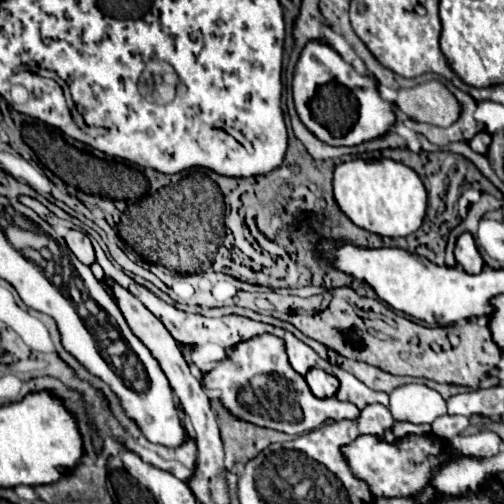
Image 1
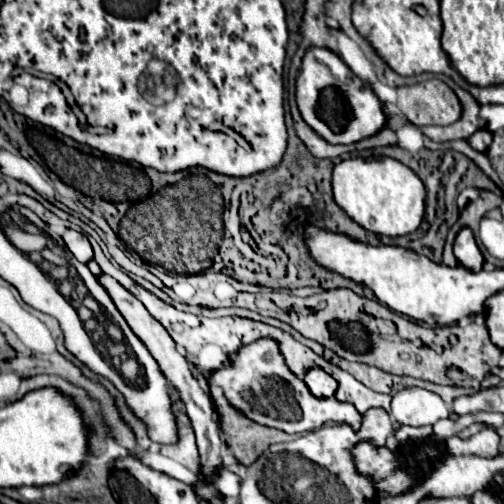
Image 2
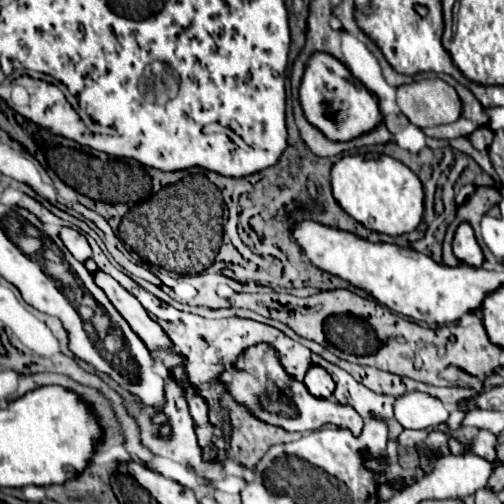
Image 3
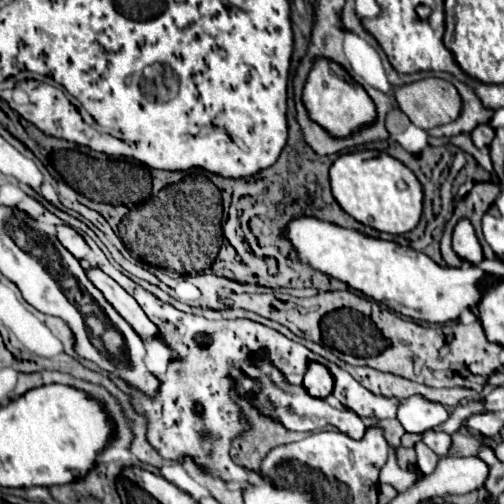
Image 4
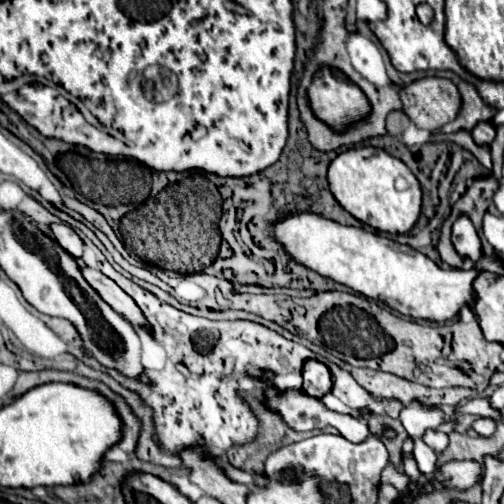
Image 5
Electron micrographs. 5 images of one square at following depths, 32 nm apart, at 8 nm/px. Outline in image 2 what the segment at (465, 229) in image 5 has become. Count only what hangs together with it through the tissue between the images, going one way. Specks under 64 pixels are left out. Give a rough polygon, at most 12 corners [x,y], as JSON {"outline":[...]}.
{"outline":[[470,228],[454,242],[460,266],[480,272],[484,258]]}

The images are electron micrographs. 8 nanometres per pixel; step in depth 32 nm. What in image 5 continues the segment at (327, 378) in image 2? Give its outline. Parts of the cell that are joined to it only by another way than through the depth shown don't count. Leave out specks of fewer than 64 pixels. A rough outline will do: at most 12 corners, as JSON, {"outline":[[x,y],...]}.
{"outline":[[322,362],[304,364],[302,390],[322,398],[332,390],[332,374]]}

